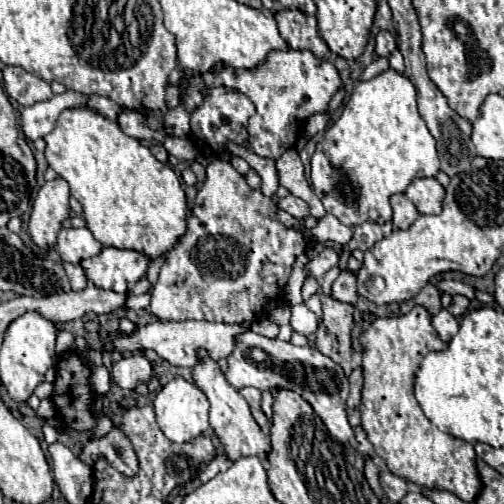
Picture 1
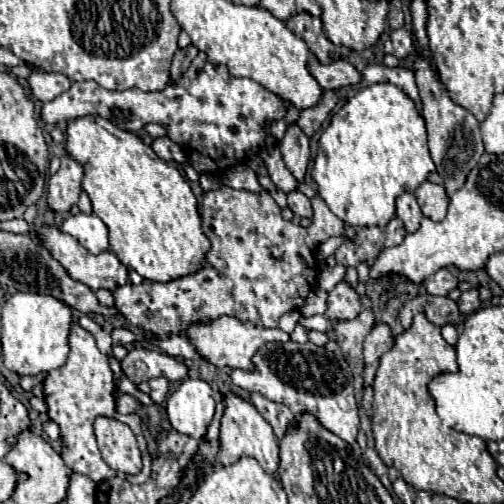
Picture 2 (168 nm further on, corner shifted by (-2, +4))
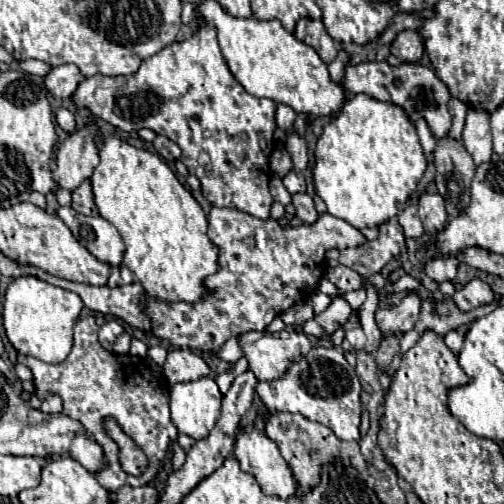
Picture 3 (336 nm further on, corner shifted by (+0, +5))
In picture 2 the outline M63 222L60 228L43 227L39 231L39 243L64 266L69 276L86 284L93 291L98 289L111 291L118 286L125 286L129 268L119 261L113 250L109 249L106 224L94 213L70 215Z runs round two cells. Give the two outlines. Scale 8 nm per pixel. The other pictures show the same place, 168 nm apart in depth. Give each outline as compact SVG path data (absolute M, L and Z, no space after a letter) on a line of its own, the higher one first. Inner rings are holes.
M94 213L70 215L63 222L59 230L76 238L88 252L96 255L109 249L108 228Z
M43 227L39 231L39 243L46 247L52 256L64 266L64 269L67 270L73 280L86 284L93 291L98 291L98 289L111 291L118 288L118 286L127 284L129 268L119 261L111 249L94 255L80 245L76 238L70 236L70 234L64 234L58 227Z

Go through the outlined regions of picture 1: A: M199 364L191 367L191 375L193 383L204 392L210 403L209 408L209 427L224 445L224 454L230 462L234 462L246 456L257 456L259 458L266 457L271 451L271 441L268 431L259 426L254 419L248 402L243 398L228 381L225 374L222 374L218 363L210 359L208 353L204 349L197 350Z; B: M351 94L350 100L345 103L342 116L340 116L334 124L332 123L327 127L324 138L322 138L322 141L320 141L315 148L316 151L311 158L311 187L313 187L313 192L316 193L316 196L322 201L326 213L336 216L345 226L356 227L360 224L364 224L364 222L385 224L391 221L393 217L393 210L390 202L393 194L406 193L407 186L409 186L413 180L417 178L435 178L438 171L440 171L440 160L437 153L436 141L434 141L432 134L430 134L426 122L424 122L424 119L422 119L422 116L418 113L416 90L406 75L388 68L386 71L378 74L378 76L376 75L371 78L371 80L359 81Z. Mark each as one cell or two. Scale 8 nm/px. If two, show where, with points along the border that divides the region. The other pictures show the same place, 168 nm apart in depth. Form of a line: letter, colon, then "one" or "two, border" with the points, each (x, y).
A: one
B: one

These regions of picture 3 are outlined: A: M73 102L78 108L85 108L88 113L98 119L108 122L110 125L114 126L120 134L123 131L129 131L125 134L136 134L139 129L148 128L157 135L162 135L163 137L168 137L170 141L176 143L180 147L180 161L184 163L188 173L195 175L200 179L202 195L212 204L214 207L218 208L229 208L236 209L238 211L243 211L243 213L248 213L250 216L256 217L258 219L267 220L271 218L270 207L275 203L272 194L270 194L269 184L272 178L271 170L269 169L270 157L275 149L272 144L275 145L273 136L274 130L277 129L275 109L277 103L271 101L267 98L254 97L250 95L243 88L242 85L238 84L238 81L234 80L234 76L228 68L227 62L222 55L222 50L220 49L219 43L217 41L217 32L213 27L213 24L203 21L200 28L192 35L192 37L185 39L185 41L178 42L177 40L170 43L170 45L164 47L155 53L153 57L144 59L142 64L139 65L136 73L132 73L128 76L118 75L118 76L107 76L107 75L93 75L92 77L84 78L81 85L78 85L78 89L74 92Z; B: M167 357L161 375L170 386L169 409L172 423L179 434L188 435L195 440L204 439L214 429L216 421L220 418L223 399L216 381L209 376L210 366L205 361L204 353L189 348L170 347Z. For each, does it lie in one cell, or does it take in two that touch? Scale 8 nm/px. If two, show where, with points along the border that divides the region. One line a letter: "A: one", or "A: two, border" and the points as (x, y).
A: one
B: two, border (208, 376), (189, 378), (185, 382), (174, 383), (170, 387)

